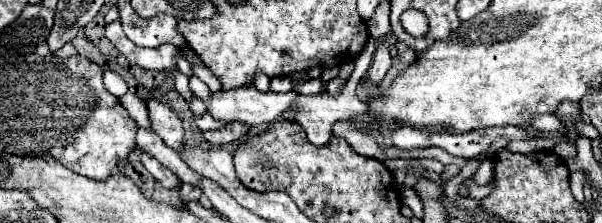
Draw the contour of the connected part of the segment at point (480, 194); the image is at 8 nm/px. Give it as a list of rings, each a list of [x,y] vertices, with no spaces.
[[[465,179],[465,181],[463,181],[463,185],[469,189],[471,197],[475,197],[475,199],[485,199],[485,197],[489,197],[489,195],[491,195],[491,191],[493,191],[493,187],[491,187],[491,185],[487,185],[487,187],[477,187],[471,179]]]

